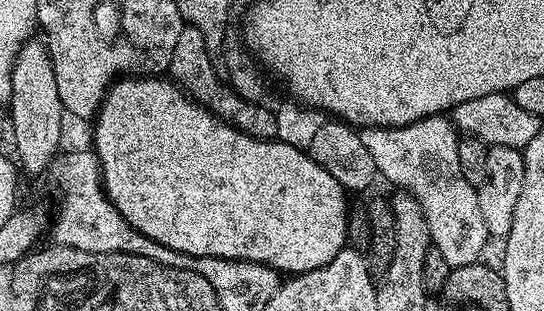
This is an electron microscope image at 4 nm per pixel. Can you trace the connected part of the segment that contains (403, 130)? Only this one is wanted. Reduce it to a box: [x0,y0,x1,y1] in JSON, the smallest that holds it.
[360,114,490,268]

